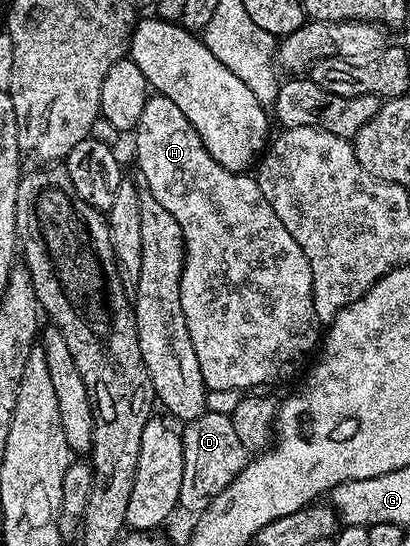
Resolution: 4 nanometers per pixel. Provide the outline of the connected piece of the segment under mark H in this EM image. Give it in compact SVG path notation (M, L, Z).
M160 95L150 96L149 101L143 107L143 115L139 115L139 123L135 130L137 136L137 165L141 168L141 177L145 180L144 188L171 215L175 215L175 223L183 233L185 240L185 262L181 272L181 302L183 303L183 315L187 319L187 331L191 335L191 347L195 347L195 359L199 359L199 371L203 371L206 390L231 391L240 389L242 391L253 391L256 385L269 385L272 381L285 381L288 377L296 378L302 372L301 364L309 352L312 354L319 345L319 322L315 315L315 303L313 302L313 280L311 279L311 267L307 263L307 255L291 239L291 231L279 223L279 215L267 203L263 191L258 187L256 180L248 172L233 173L227 167L215 163L211 155L203 147L195 127L187 123L187 115L171 103L171 99Z

